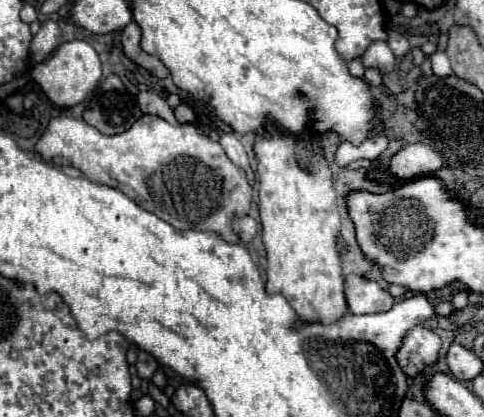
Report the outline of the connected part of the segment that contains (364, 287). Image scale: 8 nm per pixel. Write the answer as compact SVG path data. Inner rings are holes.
M354 274L346 278L346 300L350 312L386 312L394 304L392 296L378 282Z

